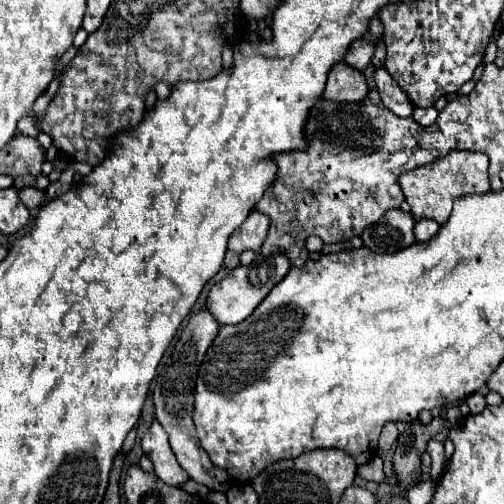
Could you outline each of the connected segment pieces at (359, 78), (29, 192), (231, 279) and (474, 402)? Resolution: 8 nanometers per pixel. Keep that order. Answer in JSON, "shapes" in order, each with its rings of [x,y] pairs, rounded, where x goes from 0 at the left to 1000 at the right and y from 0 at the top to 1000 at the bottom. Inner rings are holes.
{"shapes":[[[[665,125],[653,141],[649,169],[645,169],[645,196],[696,204],[712,200],[728,188],[728,165],[716,141],[692,133],[688,125]]],[[[50,371],[38,379],[42,399],[58,411],[58,415],[77,415],[89,407],[89,379],[73,375],[73,371]]],[[[510,506],[506,518],[498,526],[474,526],[470,534],[462,534],[454,542],[454,550],[446,550],[442,558],[419,565],[415,585],[411,585],[411,617],[423,625],[423,633],[431,633],[431,641],[438,649],[446,645],[470,645],[482,633],[490,633],[502,613],[526,593],[526,585],[565,550],[565,542],[577,534],[577,522],[569,518],[565,506]]],[[[938,780],[938,784],[931,784],[931,788],[927,788],[927,804],[931,804],[935,819],[954,819],[954,815],[966,808],[962,784],[958,784],[958,780]]]]}

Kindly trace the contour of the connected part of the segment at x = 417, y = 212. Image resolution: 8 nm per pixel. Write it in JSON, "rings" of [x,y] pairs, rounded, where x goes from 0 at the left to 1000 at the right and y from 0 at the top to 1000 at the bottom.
{"rings":[[[895,300],[891,308],[808,339],[792,351],[792,367],[808,403],[815,407],[815,427],[823,438],[859,435],[879,446],[895,427],[895,407],[907,391],[938,387],[938,383],[966,383],[970,379],[970,351],[966,351],[970,315],[958,304],[938,300]]]}

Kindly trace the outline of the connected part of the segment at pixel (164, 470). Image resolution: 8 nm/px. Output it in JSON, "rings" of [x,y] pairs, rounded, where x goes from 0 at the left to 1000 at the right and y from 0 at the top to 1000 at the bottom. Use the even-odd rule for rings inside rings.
{"rings":[[[312,831],[300,839],[296,855],[288,859],[288,867],[280,875],[280,891],[284,891],[284,903],[292,903],[304,915],[308,942],[319,954],[355,966],[359,958],[367,958],[375,950],[371,935],[351,919],[351,911],[335,887],[331,859],[323,855],[323,847],[315,843]]]}

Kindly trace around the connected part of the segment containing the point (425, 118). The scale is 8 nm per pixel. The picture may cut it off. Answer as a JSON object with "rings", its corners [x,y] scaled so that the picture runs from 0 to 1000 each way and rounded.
{"rings":[[[851,212],[851,216],[823,216],[819,220],[819,236],[839,248],[839,252],[851,252],[855,244],[863,244],[867,236],[867,216],[863,212]]]}

